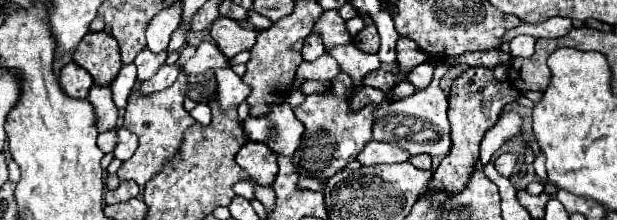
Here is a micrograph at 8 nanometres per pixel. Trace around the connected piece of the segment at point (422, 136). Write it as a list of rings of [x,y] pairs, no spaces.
[[[434,57],[434,59],[436,60],[434,79],[428,89],[416,91],[412,97],[394,101],[390,105],[382,103],[376,109],[376,113],[374,113],[376,115],[376,121],[374,121],[374,139],[376,141],[386,141],[386,143],[404,147],[406,151],[410,151],[410,155],[420,155],[420,153],[428,153],[432,157],[448,155],[448,151],[452,147],[450,121],[448,121],[448,95],[444,95],[444,91],[440,89],[439,80],[451,67],[438,57]]]

